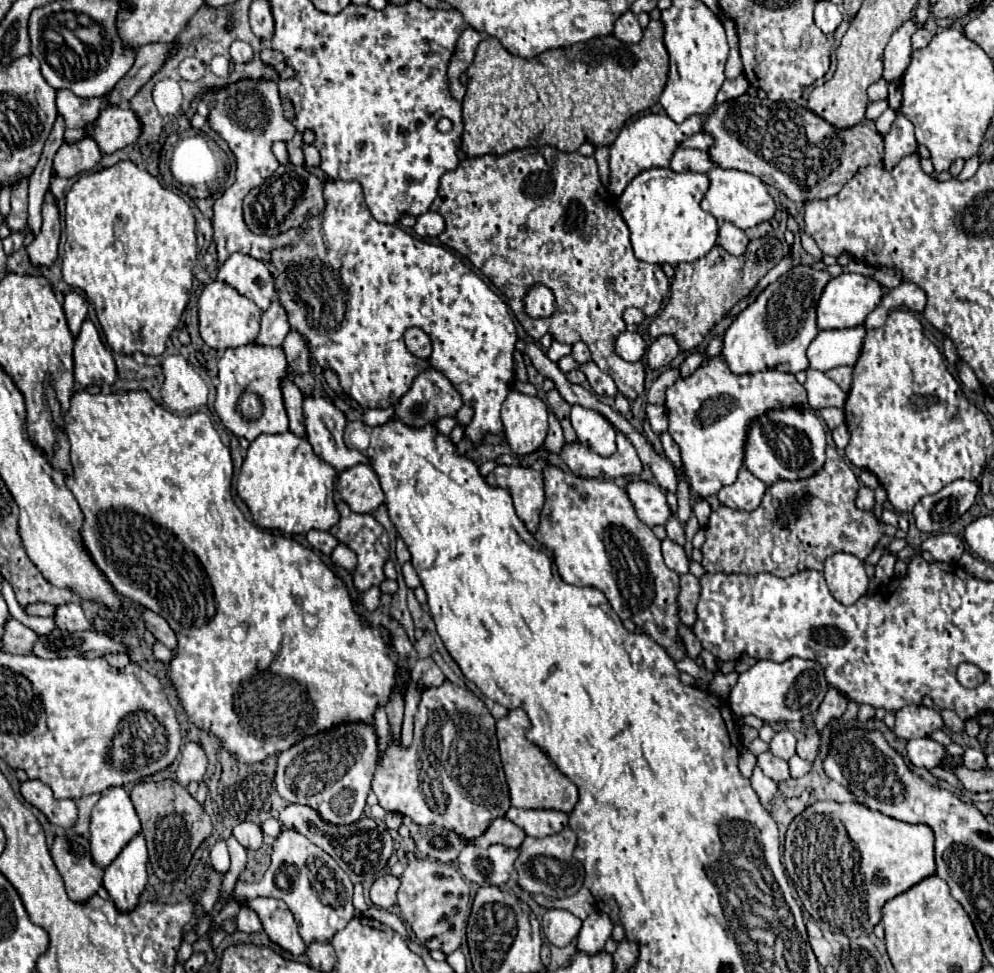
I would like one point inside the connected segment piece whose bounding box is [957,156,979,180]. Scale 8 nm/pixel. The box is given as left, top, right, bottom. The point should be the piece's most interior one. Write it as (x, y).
(972, 164)

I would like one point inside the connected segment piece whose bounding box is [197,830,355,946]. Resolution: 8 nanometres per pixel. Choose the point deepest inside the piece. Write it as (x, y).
(317, 891)

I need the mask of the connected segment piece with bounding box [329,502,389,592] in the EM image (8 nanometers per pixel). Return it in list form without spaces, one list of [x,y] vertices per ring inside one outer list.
[[[337,502],[337,510],[341,520],[329,530],[339,542],[347,544],[357,554],[357,570],[353,572],[353,582],[359,592],[367,590],[369,586],[379,586],[385,580],[383,564],[389,558],[389,536],[385,528],[371,516],[371,514],[357,514],[345,502]]]

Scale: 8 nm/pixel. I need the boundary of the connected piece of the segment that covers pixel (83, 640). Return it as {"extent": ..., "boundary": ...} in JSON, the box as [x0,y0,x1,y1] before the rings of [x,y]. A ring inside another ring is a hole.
{"extent":[33,630,125,658],"boundary":[[[53,630],[47,636],[39,636],[37,644],[33,646],[33,654],[41,658],[63,658],[71,654],[79,654],[83,658],[97,658],[109,652],[123,652],[123,650],[125,648],[121,644],[95,630],[75,634]]]}

